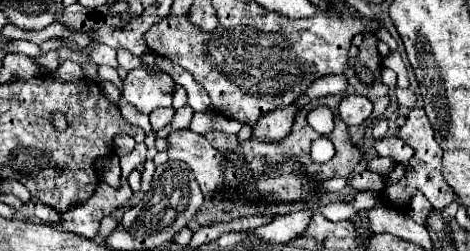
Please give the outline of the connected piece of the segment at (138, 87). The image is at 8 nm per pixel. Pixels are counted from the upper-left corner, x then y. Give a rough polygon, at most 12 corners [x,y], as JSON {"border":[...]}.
{"border":[[138,67],[124,79],[122,97],[142,113],[170,107],[168,73]]}

